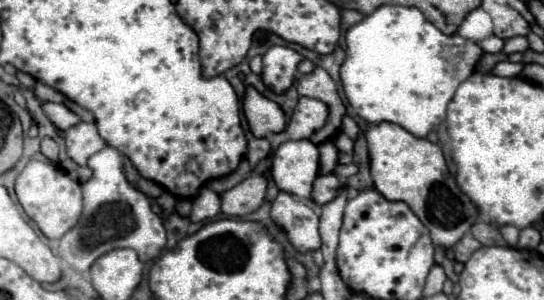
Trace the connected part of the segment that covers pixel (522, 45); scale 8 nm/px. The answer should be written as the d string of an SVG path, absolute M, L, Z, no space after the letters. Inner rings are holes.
M516 36L516 38L508 38L504 42L504 52L506 54L512 54L512 52L526 52L528 50L528 40L522 38L522 36Z

